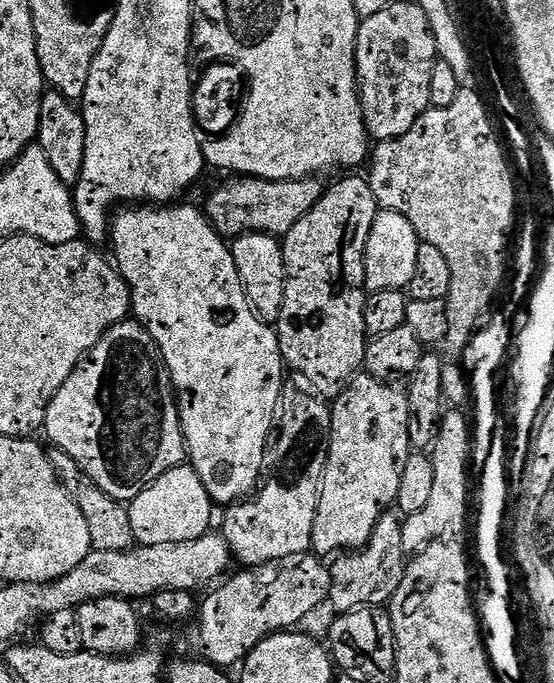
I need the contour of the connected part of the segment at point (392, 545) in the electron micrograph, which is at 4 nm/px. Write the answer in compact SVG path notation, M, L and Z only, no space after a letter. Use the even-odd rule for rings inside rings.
M385 514L381 516L378 526L374 526L372 537L366 547L337 555L331 561L330 567L330 590L328 591L327 603L332 604L333 613L343 614L353 612L359 608L371 608L373 606L384 606L392 601L398 586L402 586L404 569L408 567L410 554L402 546L402 520L399 515Z

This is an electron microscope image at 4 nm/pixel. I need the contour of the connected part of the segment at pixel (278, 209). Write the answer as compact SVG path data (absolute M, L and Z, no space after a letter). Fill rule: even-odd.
M228 178L221 188L212 192L206 215L212 227L225 238L244 236L247 232L265 232L267 236L283 238L306 215L326 191L323 179L257 180Z

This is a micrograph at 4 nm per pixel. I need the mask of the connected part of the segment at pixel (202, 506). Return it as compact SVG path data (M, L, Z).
M183 463L177 468L166 470L162 478L146 486L146 490L135 496L127 509L135 543L149 548L190 542L209 535L214 505L206 486L202 486L202 478L198 478L191 466Z

